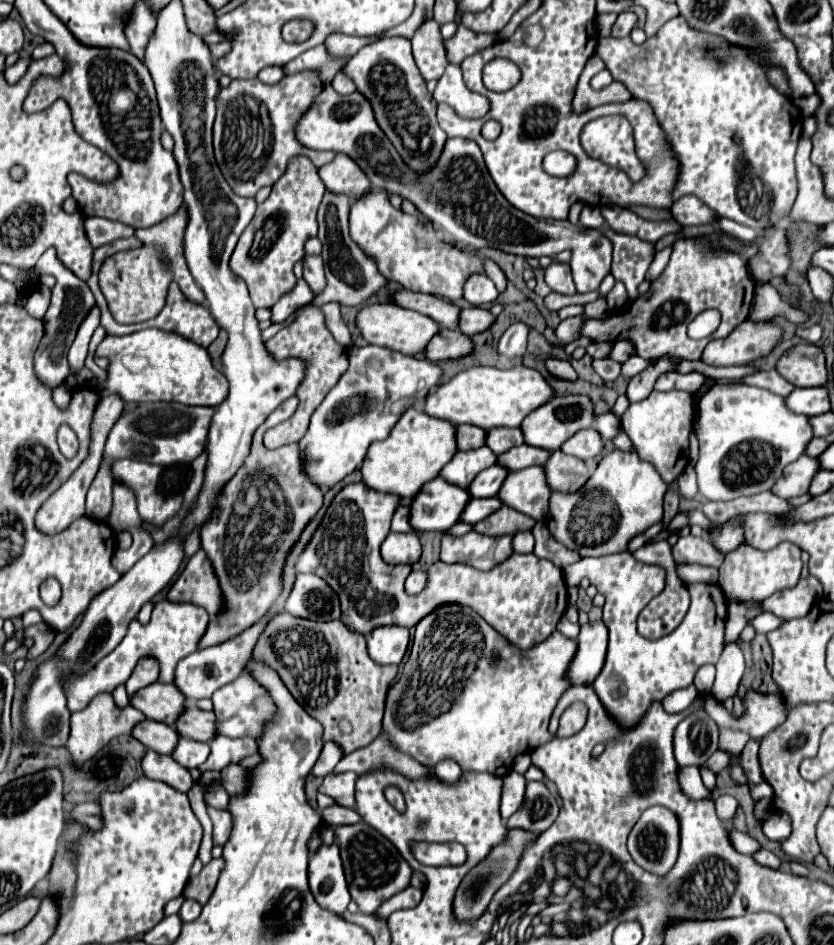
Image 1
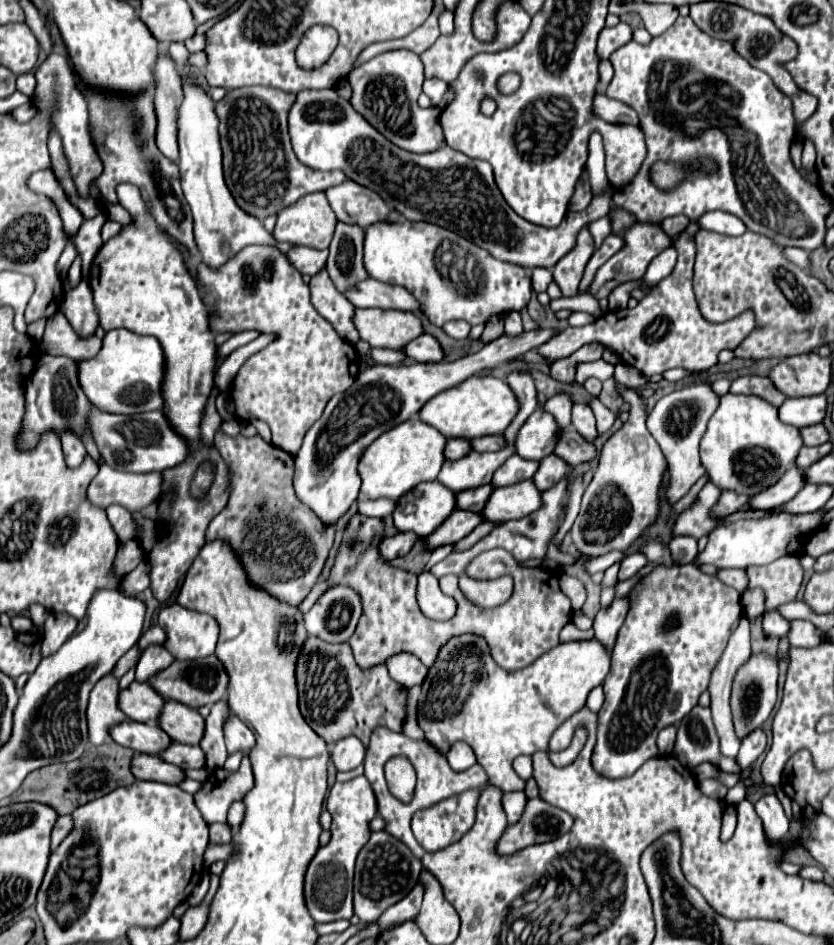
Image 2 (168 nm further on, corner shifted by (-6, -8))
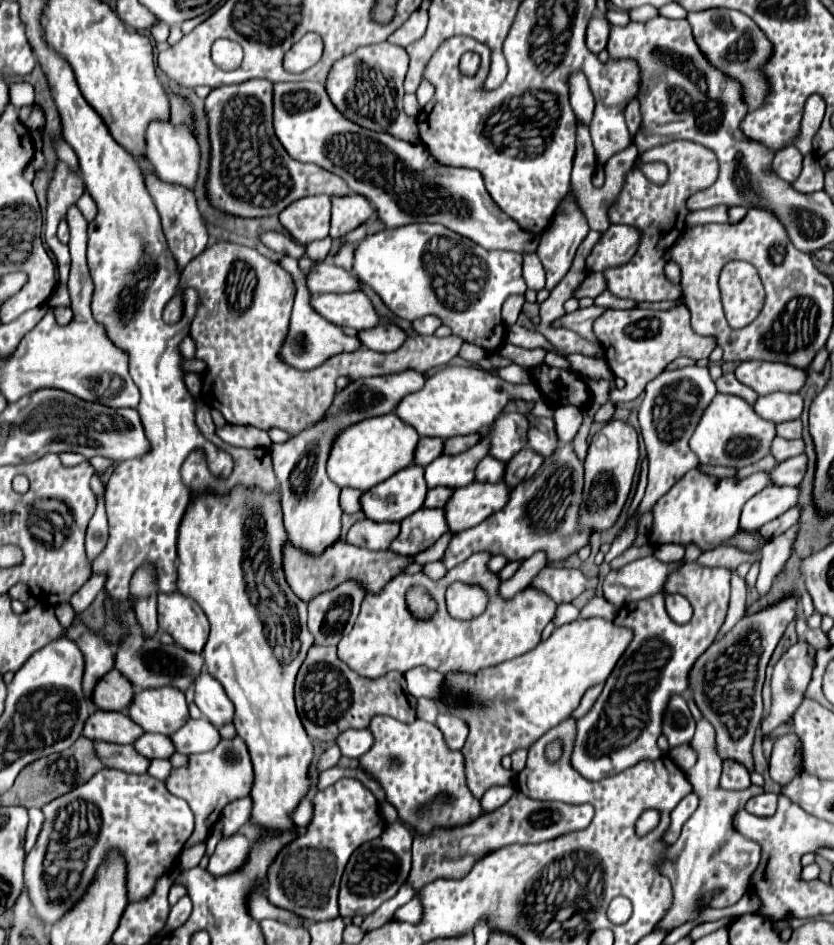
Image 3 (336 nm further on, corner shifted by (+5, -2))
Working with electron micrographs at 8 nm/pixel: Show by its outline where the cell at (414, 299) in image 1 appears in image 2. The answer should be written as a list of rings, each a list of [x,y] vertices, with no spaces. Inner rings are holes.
[[[365,280],[345,294],[355,308],[391,308],[421,314],[421,304],[415,302],[415,296],[401,286],[391,286],[379,280]]]

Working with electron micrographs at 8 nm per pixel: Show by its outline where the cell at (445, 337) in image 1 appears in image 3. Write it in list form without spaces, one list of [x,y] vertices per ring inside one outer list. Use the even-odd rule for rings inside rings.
[[[378,324],[372,330],[360,330],[358,338],[370,350],[394,352],[394,350],[398,350],[402,346],[402,342],[406,340],[406,334],[394,324],[390,324],[390,326]]]

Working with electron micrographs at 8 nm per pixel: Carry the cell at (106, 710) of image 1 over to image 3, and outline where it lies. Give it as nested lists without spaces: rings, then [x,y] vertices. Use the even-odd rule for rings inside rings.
[[[74,620],[68,626],[66,636],[72,642],[76,642],[84,654],[82,688],[84,688],[84,694],[90,696],[94,690],[94,684],[100,680],[100,676],[108,674],[114,668],[114,650],[106,644],[104,638],[94,634],[82,620]]]

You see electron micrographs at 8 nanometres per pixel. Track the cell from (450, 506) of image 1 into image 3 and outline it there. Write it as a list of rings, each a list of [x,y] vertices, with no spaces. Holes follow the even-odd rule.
[[[412,464],[380,482],[380,486],[366,490],[360,498],[360,508],[366,518],[374,522],[400,522],[422,508],[426,492],[424,468]],[[390,496],[394,496],[394,500],[390,500]]]

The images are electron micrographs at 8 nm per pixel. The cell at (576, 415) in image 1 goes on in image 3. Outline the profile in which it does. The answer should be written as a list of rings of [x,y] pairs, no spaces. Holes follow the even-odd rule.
[[[500,414],[488,428],[480,432],[480,442],[488,440],[488,454],[500,462],[508,462],[516,452],[526,448],[528,420],[524,414]]]

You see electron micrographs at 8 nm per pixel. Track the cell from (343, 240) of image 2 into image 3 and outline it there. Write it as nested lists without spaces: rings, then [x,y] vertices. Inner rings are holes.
[[[344,244],[342,250],[338,252],[338,256],[334,258],[334,264],[344,268],[344,270],[352,270],[352,264],[354,264],[354,246],[352,244]]]

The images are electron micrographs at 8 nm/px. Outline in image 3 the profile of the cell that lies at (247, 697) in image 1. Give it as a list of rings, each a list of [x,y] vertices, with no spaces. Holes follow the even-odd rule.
[[[188,720],[180,730],[170,734],[170,740],[180,754],[208,752],[220,742],[219,731],[206,720]]]

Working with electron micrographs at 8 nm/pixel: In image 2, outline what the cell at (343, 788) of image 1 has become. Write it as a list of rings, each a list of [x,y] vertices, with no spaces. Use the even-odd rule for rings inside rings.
[[[365,776],[353,778],[349,782],[335,782],[327,796],[327,810],[333,816],[331,842],[321,846],[311,860],[305,874],[305,900],[315,922],[335,922],[353,916],[353,868],[361,846],[369,840],[369,822],[377,814],[375,794]]]

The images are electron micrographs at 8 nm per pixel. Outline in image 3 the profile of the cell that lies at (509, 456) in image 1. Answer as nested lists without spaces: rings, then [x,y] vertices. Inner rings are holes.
[[[486,456],[478,462],[476,466],[476,482],[500,482],[504,476],[504,462],[492,458],[492,456]]]

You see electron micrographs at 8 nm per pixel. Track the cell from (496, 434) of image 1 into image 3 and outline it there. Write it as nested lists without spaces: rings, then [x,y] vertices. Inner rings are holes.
[[[468,434],[468,436],[454,436],[444,440],[444,454],[460,454],[472,446],[478,444],[478,434]]]

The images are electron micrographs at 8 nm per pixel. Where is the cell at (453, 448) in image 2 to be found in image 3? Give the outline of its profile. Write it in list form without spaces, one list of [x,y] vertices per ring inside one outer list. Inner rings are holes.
[[[420,438],[420,446],[416,448],[416,460],[418,466],[428,466],[434,458],[442,456],[444,442],[440,438]]]

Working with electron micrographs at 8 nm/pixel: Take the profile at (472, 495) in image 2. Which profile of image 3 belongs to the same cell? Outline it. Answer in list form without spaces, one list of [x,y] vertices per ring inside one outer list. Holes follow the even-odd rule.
[[[438,486],[438,488],[432,488],[428,490],[426,494],[426,500],[424,500],[424,508],[444,508],[446,500],[452,496],[452,490],[450,488],[444,488],[444,486]]]

